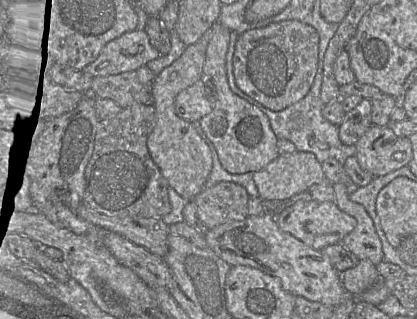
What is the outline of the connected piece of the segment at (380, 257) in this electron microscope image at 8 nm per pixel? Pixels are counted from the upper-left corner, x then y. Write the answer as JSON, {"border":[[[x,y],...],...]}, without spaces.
{"border":[[[335,183],[334,193],[337,206],[357,220],[356,227],[342,239],[341,244],[359,260],[367,260],[377,266],[384,261],[384,253],[371,216],[364,206],[350,200],[345,184]]]}

